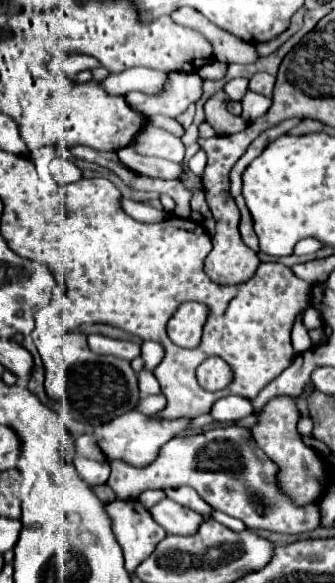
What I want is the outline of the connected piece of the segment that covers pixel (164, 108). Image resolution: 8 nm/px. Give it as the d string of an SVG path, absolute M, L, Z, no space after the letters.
M173 71L167 89L157 95L149 93L127 93L125 101L141 115L165 115L175 119L185 113L189 103L195 103L201 97L201 77L197 73Z

